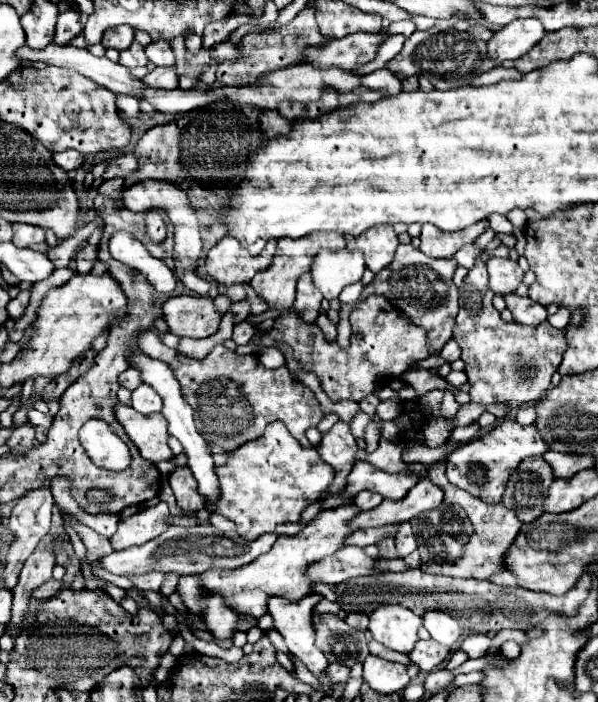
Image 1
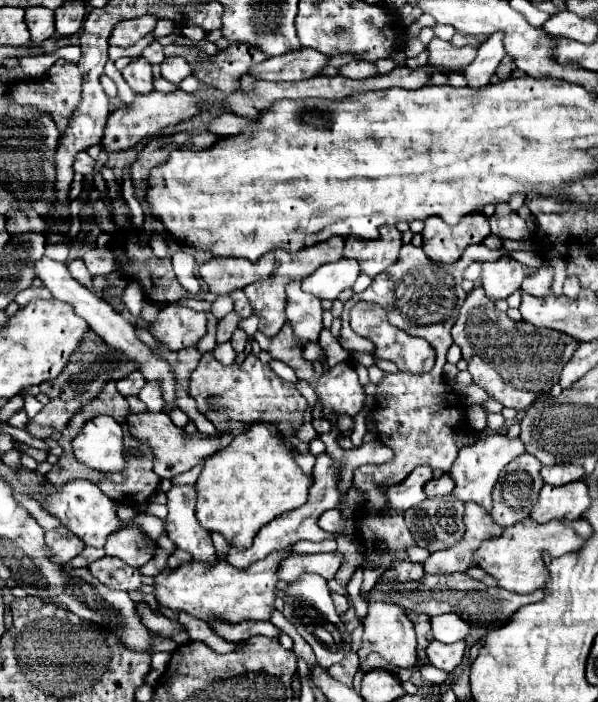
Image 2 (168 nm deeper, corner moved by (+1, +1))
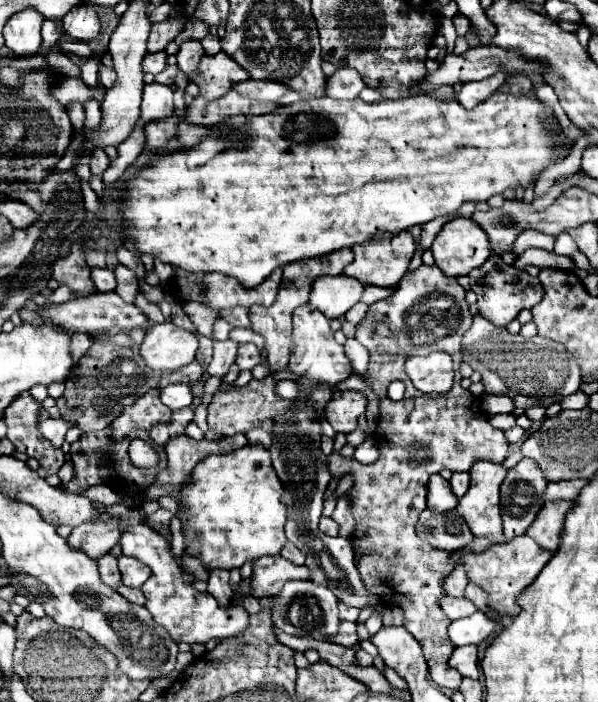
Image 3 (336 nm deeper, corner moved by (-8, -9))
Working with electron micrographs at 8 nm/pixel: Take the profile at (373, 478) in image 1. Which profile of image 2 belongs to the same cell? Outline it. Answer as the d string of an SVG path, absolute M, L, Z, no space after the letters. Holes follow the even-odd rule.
M418 466L402 484L386 488L388 502L400 510L408 510L412 506L418 506L422 500L428 498L424 494L424 486L430 480L432 480L432 468L430 466Z

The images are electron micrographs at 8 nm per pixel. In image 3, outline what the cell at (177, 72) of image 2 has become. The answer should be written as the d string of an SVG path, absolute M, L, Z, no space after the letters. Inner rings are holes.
M197 40L183 42L181 48L179 48L179 52L177 52L179 70L181 70L187 78L191 78L191 76L197 72L199 60L201 60L203 54L205 54L205 52L203 52L203 48L201 48L201 44L199 44Z

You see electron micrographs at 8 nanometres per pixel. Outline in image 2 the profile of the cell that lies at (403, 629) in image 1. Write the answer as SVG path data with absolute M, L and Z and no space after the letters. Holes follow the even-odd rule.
M372 602L368 608L368 616L362 620L364 634L362 634L362 646L358 650L360 658L364 660L370 652L378 652L388 664L404 670L416 668L416 634L412 622L404 616L404 610L396 604L388 602Z

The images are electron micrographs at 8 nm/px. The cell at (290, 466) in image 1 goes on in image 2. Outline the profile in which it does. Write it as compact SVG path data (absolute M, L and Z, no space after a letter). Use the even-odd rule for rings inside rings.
M252 424L242 434L238 434L226 448L218 450L216 454L204 460L202 472L194 486L198 498L196 518L200 526L204 526L208 532L222 534L234 546L248 548L252 544L252 538L256 536L256 530L260 530L260 526L266 526L268 522L272 522L272 518L296 510L306 502L308 488L312 486L312 476L306 476L302 468L294 462L290 448L282 444L282 436L278 432L274 432L266 424Z

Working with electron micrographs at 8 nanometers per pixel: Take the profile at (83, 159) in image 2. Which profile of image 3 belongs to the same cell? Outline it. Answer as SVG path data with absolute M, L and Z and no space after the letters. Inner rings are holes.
M101 148L95 150L95 152L91 154L91 174L101 176L107 168L109 168L109 158L107 158L107 154L105 154Z

